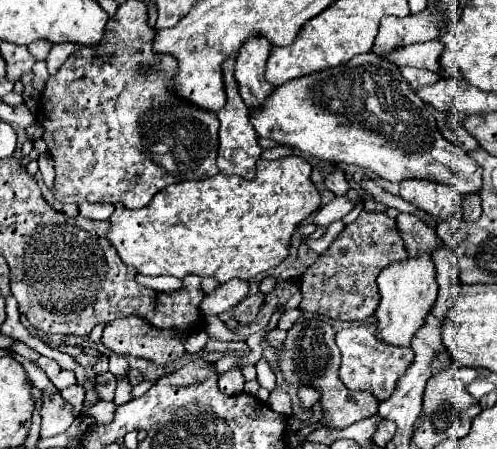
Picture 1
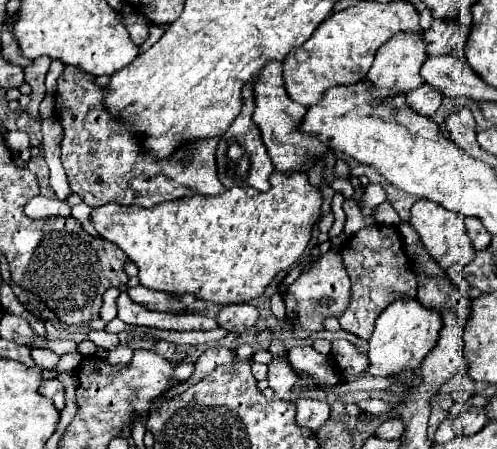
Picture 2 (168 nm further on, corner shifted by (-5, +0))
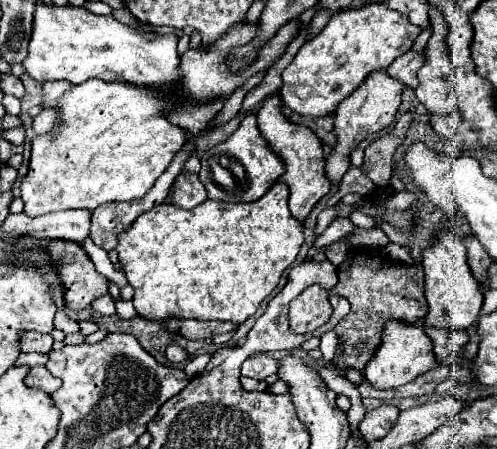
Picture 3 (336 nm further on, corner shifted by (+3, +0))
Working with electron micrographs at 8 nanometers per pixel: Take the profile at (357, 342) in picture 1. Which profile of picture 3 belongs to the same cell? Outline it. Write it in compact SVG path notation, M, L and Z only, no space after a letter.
M334 330L326 332L322 338L320 338L320 352L322 352L322 358L326 364L330 364L334 360L334 338L338 338L334 334Z

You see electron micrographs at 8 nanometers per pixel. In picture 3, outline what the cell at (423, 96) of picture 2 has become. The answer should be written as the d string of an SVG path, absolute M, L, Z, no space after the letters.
M404 112L398 120L396 120L396 130L382 136L378 140L374 140L366 152L364 152L364 164L362 164L362 172L378 186L384 188L390 184L390 170L392 170L392 154L396 150L396 146L402 142L402 138L406 136L408 126L412 124L414 114L412 112Z

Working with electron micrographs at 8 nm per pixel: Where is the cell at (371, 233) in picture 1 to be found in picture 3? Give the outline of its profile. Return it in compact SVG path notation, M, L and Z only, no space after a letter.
M352 248L346 256L346 260L338 266L338 284L332 288L334 294L344 296L352 308L346 318L342 318L334 332L344 338L344 352L340 358L334 358L334 364L340 366L340 374L344 374L344 368L356 368L364 370L366 362L372 358L376 346L380 344L380 330L386 320L404 320L404 322L416 322L428 314L428 302L424 298L424 270L420 264L402 264L392 258L388 258L382 250L374 248Z

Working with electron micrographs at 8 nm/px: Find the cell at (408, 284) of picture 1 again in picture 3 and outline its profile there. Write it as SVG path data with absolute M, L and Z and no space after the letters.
M386 322L384 324L384 338L376 348L372 360L364 368L364 376L374 388L396 388L406 382L412 382L416 376L432 370L436 366L436 356L432 350L430 338L424 334L422 328L408 322Z

